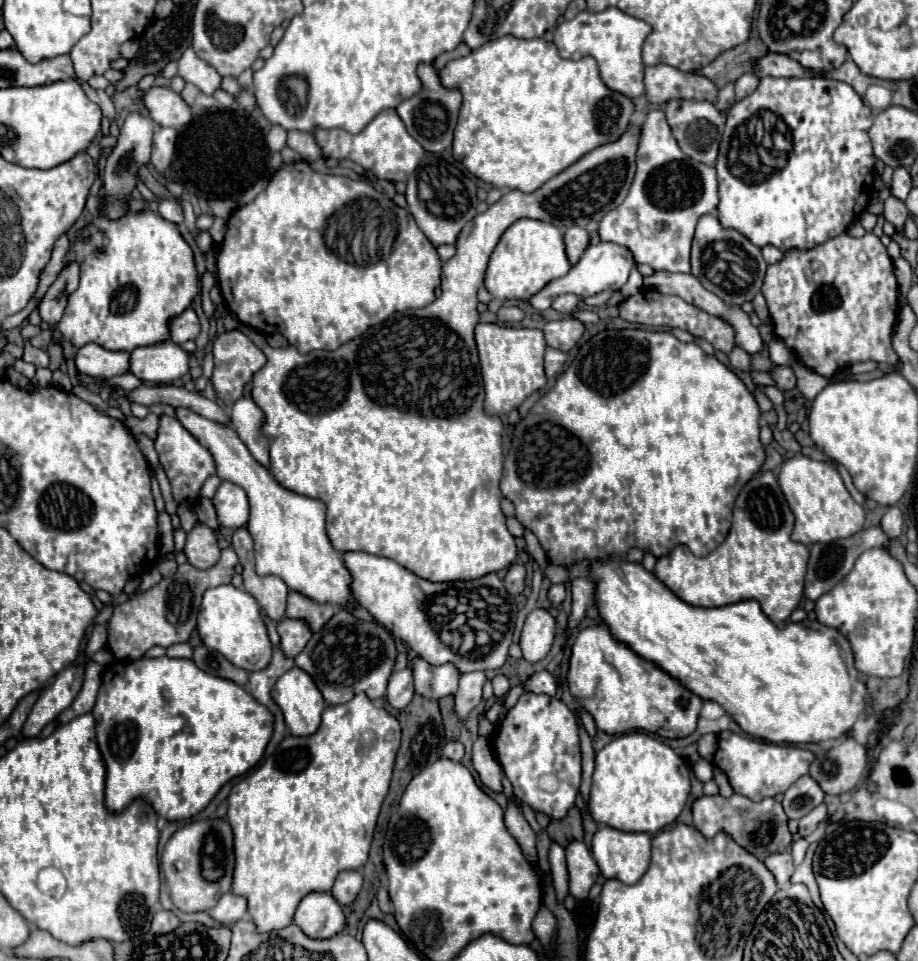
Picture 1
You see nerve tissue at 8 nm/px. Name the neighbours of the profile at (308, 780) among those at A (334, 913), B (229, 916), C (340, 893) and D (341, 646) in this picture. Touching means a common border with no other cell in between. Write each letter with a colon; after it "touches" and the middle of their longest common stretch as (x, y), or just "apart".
A: touches (301, 899)
B: touches (246, 901)
C: touches (341, 871)
D: touches (352, 697)

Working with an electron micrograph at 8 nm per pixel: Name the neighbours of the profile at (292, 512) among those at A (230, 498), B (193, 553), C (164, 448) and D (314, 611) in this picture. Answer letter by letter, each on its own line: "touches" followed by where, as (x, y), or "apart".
A: touches (246, 497)
B: apart
C: touches (198, 442)
D: touches (314, 599)

